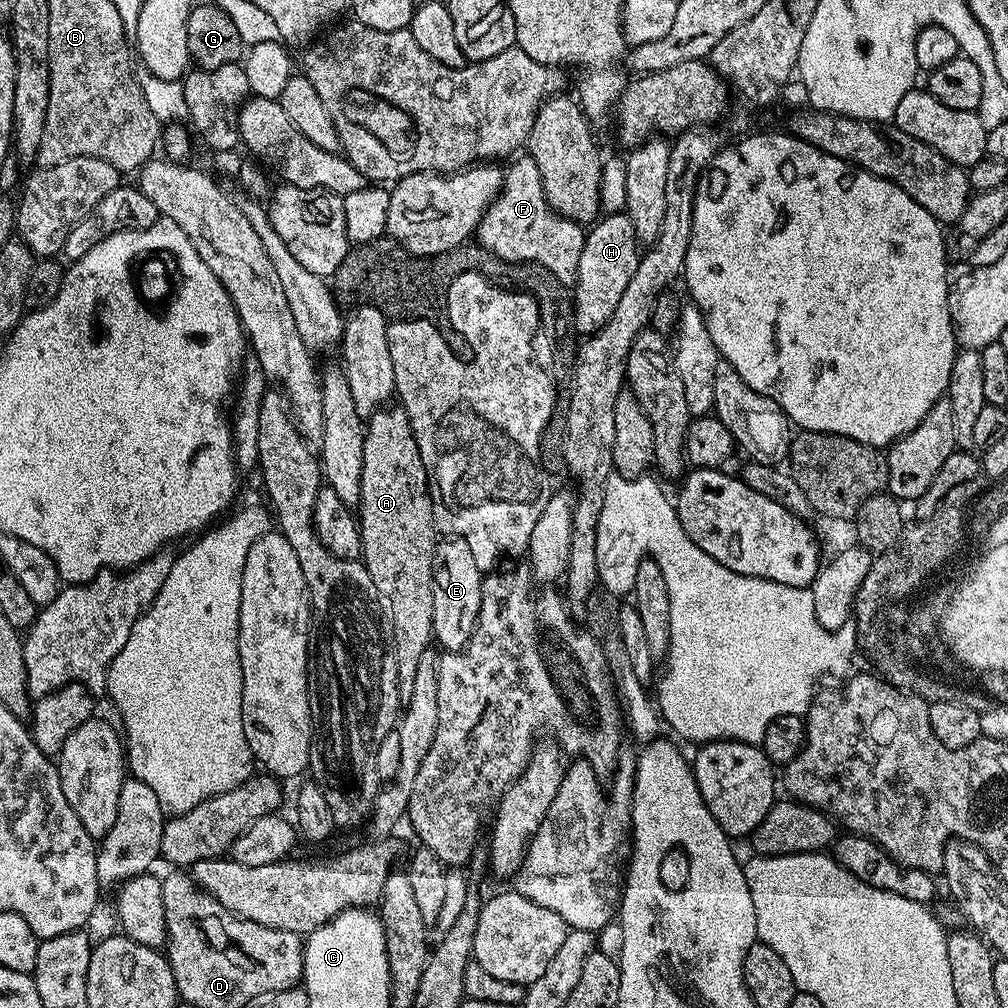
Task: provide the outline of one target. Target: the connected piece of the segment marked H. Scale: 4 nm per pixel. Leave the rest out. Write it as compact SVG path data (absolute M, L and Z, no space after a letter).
M619 211L613 216L601 215L587 229L574 285L577 333L598 332L602 326L606 326L606 322L610 322L618 301L622 299L622 290L626 290L626 282L630 282L634 270L638 270L642 245L636 238L634 222L627 211Z

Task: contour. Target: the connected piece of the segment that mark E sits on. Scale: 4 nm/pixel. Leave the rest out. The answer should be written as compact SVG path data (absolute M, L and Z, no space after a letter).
M459 538L441 539L436 545L434 558L434 622L432 635L435 643L444 652L459 652L466 647L472 632L476 629L480 607L482 606L482 582L478 562L474 562L474 553L470 546Z

